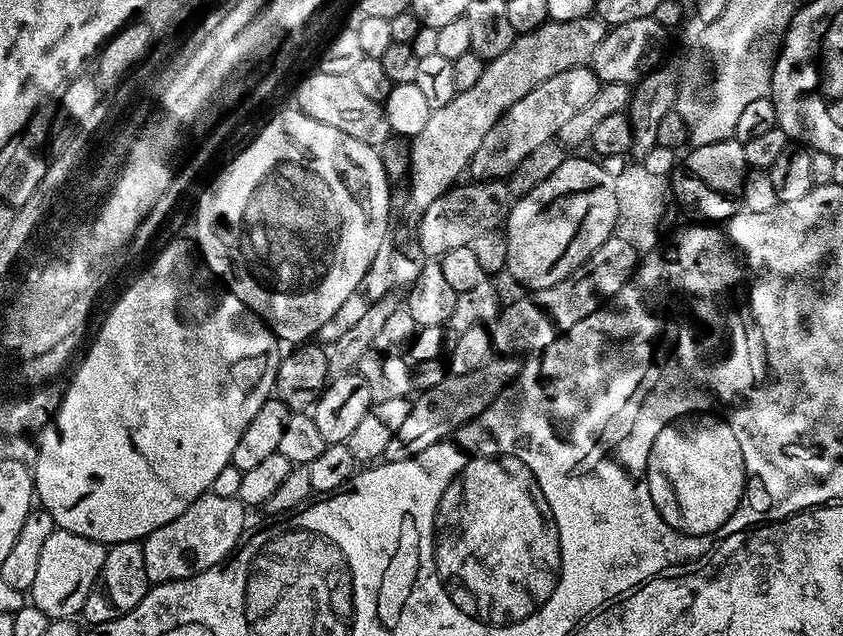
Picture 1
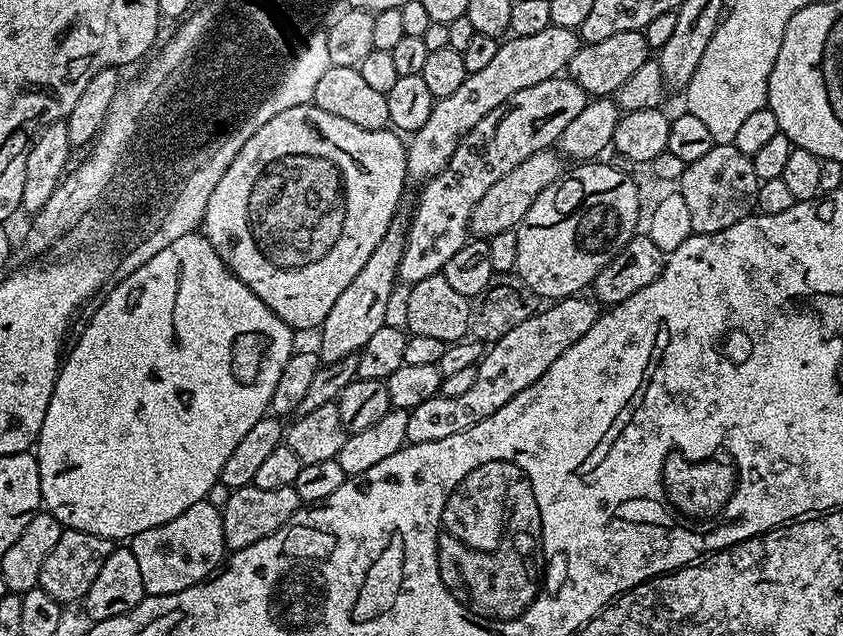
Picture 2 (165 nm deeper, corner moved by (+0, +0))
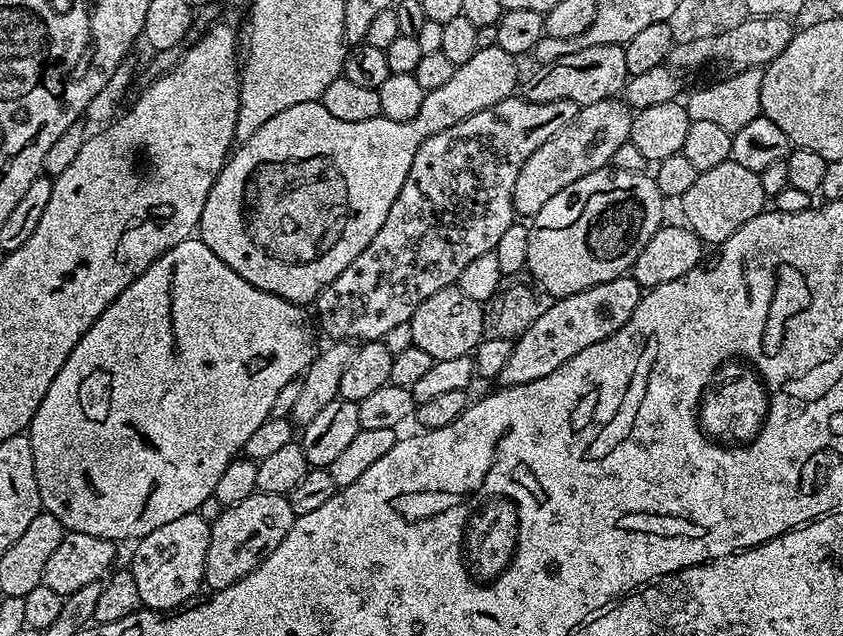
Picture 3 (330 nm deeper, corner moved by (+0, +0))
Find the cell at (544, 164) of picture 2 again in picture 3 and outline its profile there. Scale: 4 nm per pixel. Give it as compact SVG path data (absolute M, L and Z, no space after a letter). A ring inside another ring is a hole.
M613 98L585 104L577 111L576 116L558 134L554 134L520 167L518 182L514 182L512 207L517 217L531 218L558 194L570 182L578 182L587 172L611 165L614 150L618 146L629 143L632 134L632 118L634 112L623 99Z

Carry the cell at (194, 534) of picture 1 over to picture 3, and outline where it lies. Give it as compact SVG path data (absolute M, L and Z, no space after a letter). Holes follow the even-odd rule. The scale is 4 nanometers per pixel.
M191 512L174 518L174 522L166 522L166 526L158 526L158 530L150 530L150 534L135 541L130 571L138 582L138 596L145 609L154 612L176 610L193 599L191 596L204 584L211 529L211 523L203 520L199 512Z

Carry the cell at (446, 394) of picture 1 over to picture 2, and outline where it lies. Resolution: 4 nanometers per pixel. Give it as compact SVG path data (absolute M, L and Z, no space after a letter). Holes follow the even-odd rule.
M587 295L567 296L564 300L549 303L548 308L541 307L526 322L514 326L510 334L502 334L485 351L481 361L476 365L476 377L466 394L457 396L441 396L437 394L426 402L408 412L406 422L407 443L438 442L438 438L450 438L450 434L458 434L502 410L510 398L522 394L526 386L534 386L590 326L600 317L601 309L595 299Z

